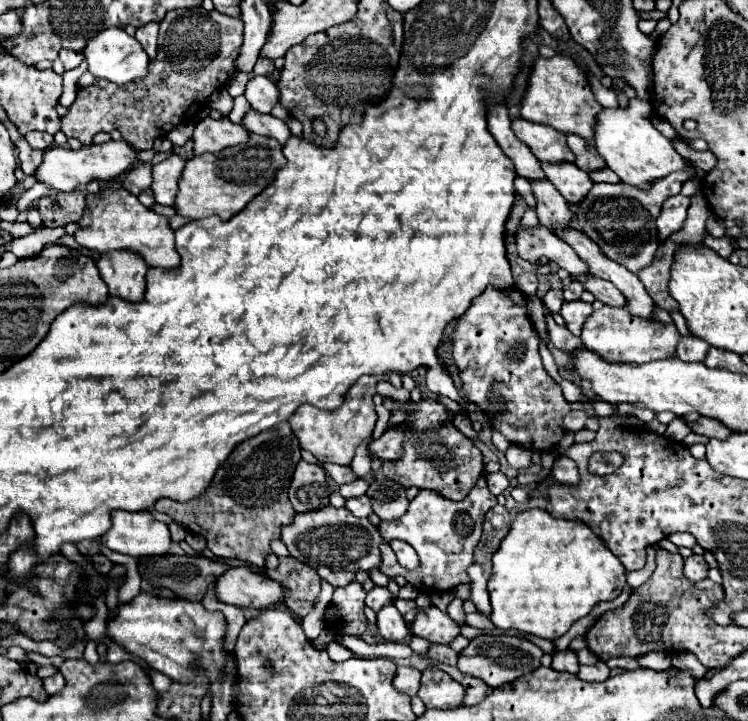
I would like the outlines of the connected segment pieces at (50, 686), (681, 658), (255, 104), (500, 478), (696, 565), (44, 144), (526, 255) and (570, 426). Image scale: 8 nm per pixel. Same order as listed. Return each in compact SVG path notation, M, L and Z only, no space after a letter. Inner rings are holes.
M56 672L54 676L50 676L50 678L46 678L44 680L44 688L46 688L46 692L52 696L52 694L58 694L62 688L64 688L64 678L62 678L62 674L60 672Z
M678 652L672 654L672 666L674 668L682 668L682 670L692 670L696 678L704 678L706 676L706 668L702 668L700 660L692 654L692 652Z
M254 76L244 92L250 106L262 114L268 114L274 104L278 102L278 88L276 84L266 76Z
M502 472L488 474L488 476L486 476L486 480L488 480L488 490L490 490L494 496L500 496L500 494L504 494L504 490L510 486L510 480L508 480L508 476L506 476L506 474L502 474Z
M692 554L690 558L684 558L684 576L690 582L700 582L706 578L706 574L708 574L708 564L702 556Z
M28 132L26 142L36 150L46 150L46 148L54 146L54 136L50 136L46 132Z
M548 228L520 230L520 234L516 236L516 246L520 257L532 264L538 264L539 258L544 254L550 262L556 262L572 276L590 276L586 262L580 260L578 254L568 244L560 242L560 238Z
M570 410L570 412L562 418L562 426L564 426L564 430L576 432L576 430L584 428L586 418L588 418L588 416L586 416L582 410Z

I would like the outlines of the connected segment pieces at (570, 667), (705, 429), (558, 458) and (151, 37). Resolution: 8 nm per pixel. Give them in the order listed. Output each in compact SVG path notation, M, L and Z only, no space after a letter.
M562 650L562 652L556 652L554 654L554 660L552 660L552 668L556 672L570 672L570 674L576 674L578 672L578 658L572 650Z
M698 418L696 422L686 422L686 424L690 426L692 432L708 436L708 438L720 438L720 440L724 440L726 436L732 434L724 424L720 424L714 418Z
M556 454L554 456L552 476L560 484L578 484L578 480L580 480L580 474L578 474L578 468L576 468L574 460L570 460L564 454Z
M158 24L140 26L140 28L136 30L136 38L138 38L138 42L142 44L142 48L146 50L146 54L148 54L150 58L154 58L156 52L158 52L158 42L156 42L156 38L158 38Z

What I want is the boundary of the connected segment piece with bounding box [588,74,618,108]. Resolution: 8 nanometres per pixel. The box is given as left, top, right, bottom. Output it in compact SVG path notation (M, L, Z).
M588 74L588 80L590 80L590 86L592 86L592 92L594 92L596 100L598 100L604 108L618 108L618 98L616 98L614 90L604 88L592 74Z

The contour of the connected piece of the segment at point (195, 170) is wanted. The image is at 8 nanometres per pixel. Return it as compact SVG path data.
M250 134L248 144L222 150L218 156L202 154L186 160L180 178L180 190L176 194L174 210L188 220L200 220L206 216L220 216L224 222L244 210L244 206L258 196L268 184L272 184L276 170L286 164L282 146L278 140Z

